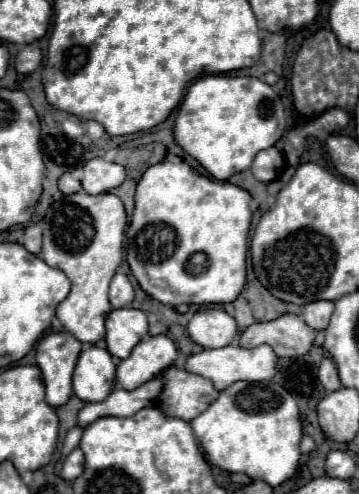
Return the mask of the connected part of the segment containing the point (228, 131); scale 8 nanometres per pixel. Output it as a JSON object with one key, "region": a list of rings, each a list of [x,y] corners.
{"region":[[[216,74],[194,81],[178,109],[176,143],[220,181],[246,171],[258,151],[272,147],[286,131],[286,115],[280,95],[258,77]]]}

